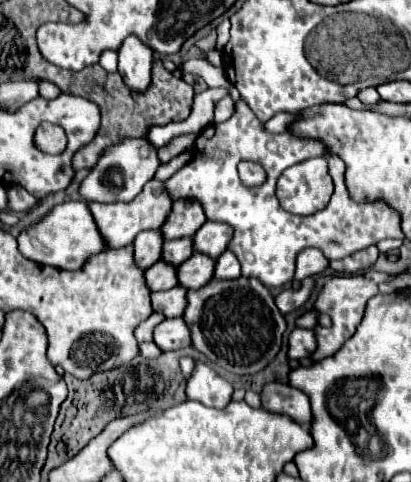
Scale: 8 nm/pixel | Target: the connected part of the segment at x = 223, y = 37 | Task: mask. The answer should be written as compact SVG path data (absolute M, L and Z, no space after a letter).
M229 19L224 20L217 28L217 43L216 49L221 51L223 50L225 43L229 40L229 30L230 30L230 21Z

